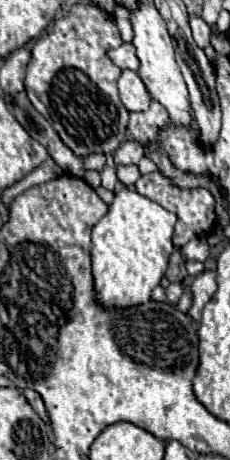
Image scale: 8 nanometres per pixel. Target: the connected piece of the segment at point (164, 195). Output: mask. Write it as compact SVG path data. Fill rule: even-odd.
M160 171L150 173L150 175L142 175L136 181L136 191L152 201L156 201L158 205L162 205L164 209L172 211L178 215L176 221L176 231L174 231L174 245L186 245L190 239L194 237L202 237L202 235L210 235L214 229L214 197L206 191L206 189L192 189L192 191L184 191L174 187L166 177L160 175Z

